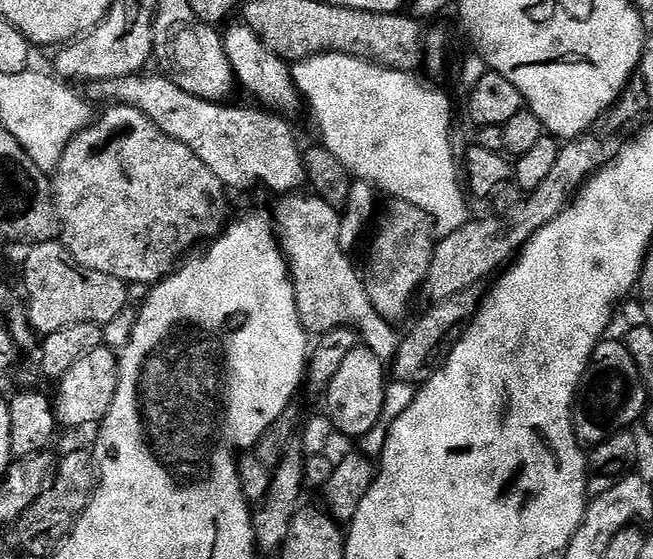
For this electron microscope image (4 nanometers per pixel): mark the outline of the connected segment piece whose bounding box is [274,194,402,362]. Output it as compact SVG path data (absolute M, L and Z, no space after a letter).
M284 194L279 197L274 215L274 227L278 233L280 251L288 262L288 270L292 277L298 314L305 332L323 334L335 328L355 328L359 339L379 360L391 362L398 354L398 346L402 339L401 333L395 332L393 321L382 318L378 310L370 302L364 289L364 277L352 265L349 253L340 245L341 213L315 194Z

